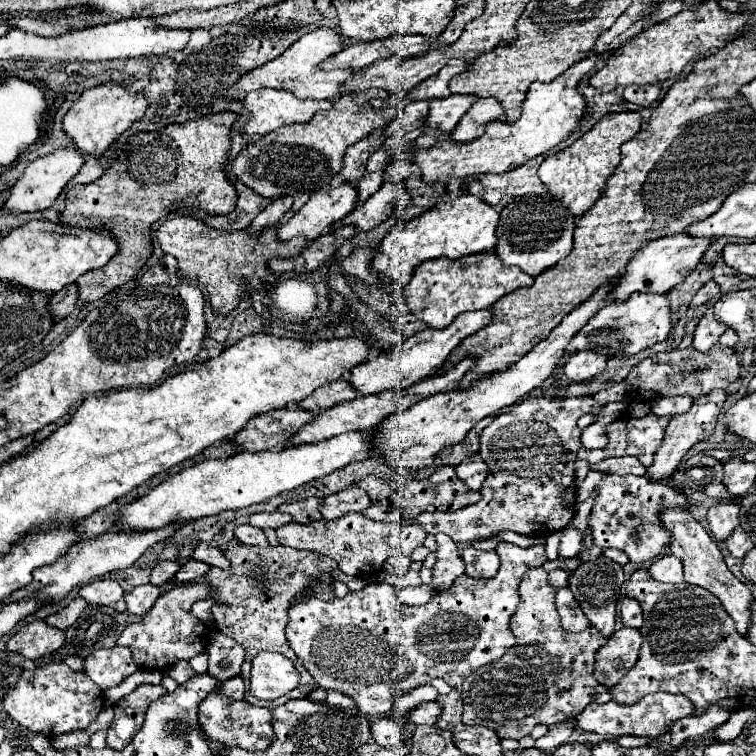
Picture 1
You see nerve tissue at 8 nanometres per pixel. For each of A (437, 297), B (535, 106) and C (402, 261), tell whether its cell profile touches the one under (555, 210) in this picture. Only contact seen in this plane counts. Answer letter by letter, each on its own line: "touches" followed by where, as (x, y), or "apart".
A: touches (512, 265)
B: apart
C: touches (495, 232)

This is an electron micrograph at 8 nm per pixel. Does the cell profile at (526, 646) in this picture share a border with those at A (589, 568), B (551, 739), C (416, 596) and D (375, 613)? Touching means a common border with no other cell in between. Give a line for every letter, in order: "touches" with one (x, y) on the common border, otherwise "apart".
A: touches (599, 631)
B: touches (560, 722)
C: apart
D: touches (509, 627)

